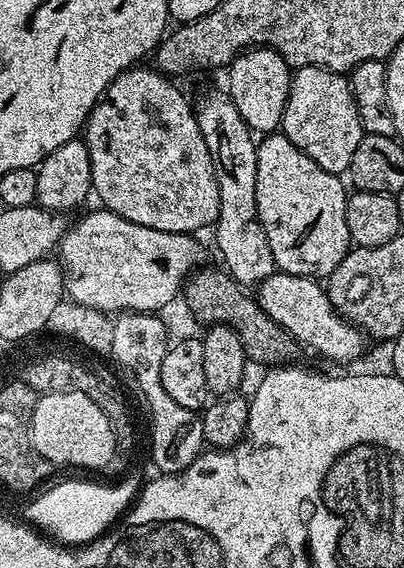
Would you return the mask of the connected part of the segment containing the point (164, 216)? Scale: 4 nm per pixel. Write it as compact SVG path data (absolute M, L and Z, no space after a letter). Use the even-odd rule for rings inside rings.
M132 67L124 69L99 102L91 109L87 116L85 126L85 140L89 151L89 163L91 164L91 187L94 196L99 196L98 204L111 213L121 215L121 219L129 219L129 223L141 223L141 227L153 227L157 231L169 231L170 233L198 234L198 229L214 226L219 217L219 192L217 191L217 175L215 174L216 163L211 158L209 147L205 147L205 139L201 135L201 127L195 118L192 102L187 102L187 97L174 85L170 76L159 72L158 68L143 69L144 67Z

